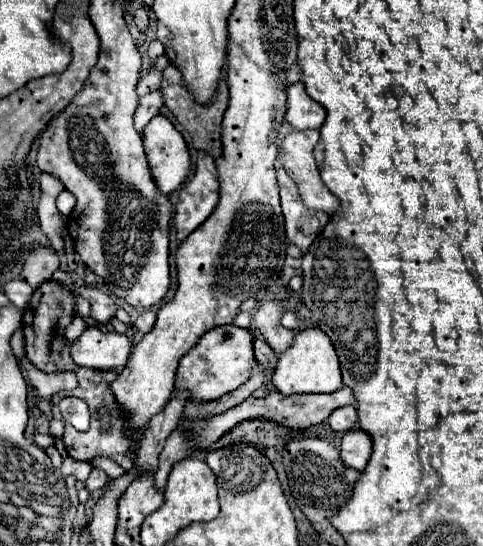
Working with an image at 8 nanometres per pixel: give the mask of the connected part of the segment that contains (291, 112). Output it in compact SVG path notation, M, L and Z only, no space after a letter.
M302 82L288 86L288 112L286 112L288 124L292 124L298 130L308 130L320 128L324 118L326 118L324 108L306 94Z

